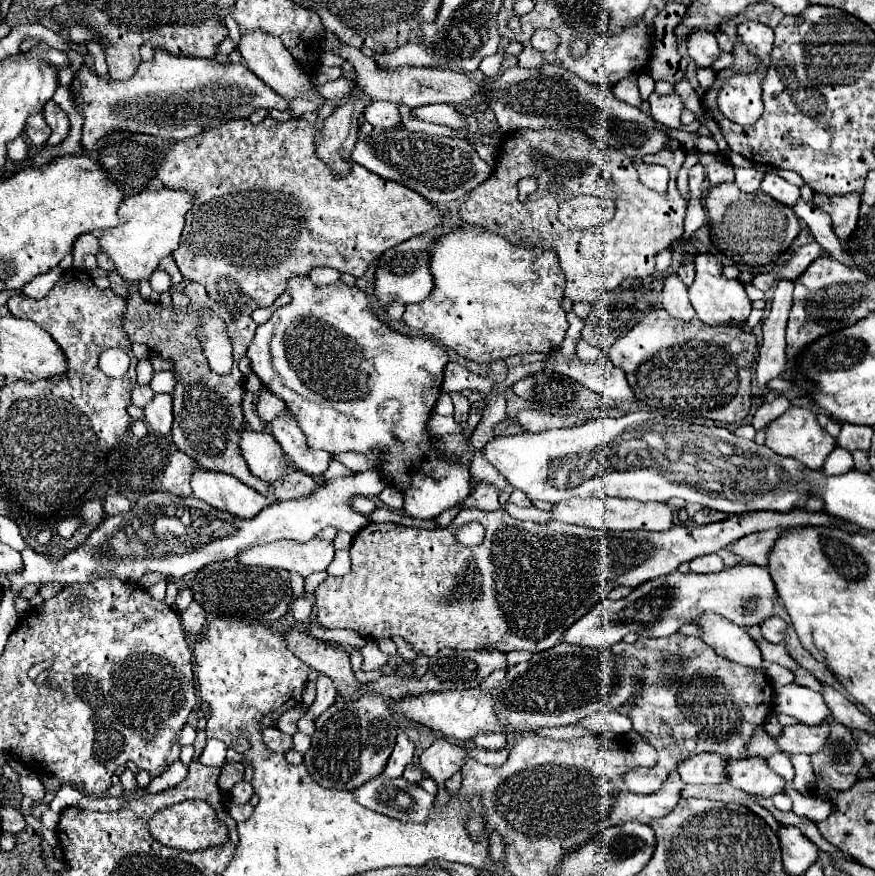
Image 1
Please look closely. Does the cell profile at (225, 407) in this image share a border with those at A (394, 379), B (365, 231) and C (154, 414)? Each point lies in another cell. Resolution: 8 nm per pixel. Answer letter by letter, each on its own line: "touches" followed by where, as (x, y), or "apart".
A: touches (252, 340)
B: touches (218, 303)
C: touches (172, 413)

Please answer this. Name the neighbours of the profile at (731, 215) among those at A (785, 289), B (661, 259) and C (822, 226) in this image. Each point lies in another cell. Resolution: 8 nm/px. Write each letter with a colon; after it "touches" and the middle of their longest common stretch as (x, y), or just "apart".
A: apart
B: apart
C: touches (794, 213)

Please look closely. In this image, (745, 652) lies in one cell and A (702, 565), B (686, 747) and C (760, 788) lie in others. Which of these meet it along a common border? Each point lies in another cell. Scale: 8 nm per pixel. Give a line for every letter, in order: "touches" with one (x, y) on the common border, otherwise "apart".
A: apart
B: touches (727, 657)
C: apart

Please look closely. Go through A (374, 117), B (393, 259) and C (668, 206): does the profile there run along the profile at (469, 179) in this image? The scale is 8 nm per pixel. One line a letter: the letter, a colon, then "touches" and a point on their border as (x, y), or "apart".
A: touches (387, 129)
B: apart
C: touches (481, 183)

